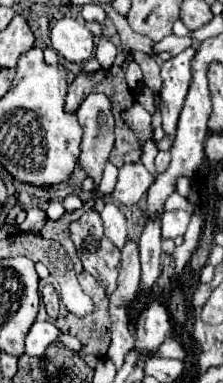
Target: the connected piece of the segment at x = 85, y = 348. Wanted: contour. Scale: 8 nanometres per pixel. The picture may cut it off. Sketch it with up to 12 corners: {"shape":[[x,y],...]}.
{"shape":[[82,271],[78,281],[94,311],[74,317],[66,307],[54,325],[80,339],[84,355],[104,357],[110,345],[108,297]]}

